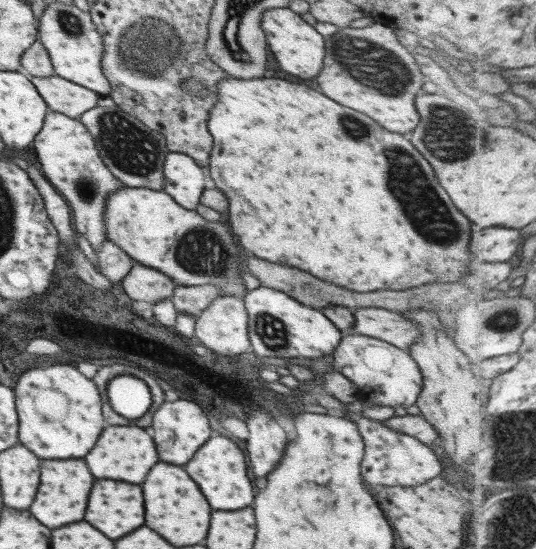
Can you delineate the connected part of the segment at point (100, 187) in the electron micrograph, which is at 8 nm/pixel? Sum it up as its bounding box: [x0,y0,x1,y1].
[32,110,121,252]

